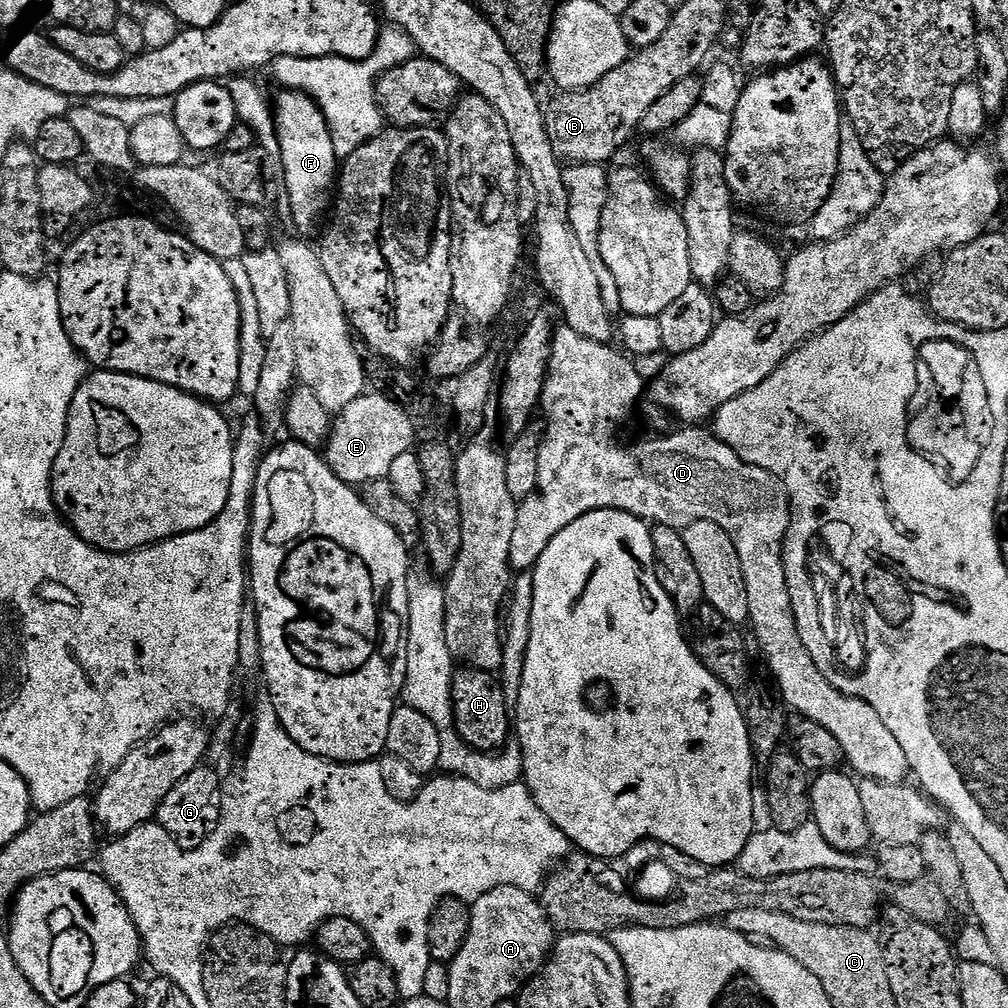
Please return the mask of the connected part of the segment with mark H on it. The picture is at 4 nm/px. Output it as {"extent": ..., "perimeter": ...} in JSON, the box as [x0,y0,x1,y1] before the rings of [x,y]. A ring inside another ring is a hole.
{"extent":[452,666,510,753],"perimeter":[[[460,666],[452,674],[453,718],[461,739],[478,752],[495,753],[510,740],[510,697],[491,672]]]}

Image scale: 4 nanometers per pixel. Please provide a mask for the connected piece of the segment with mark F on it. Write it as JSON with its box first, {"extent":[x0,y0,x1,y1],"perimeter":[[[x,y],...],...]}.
{"extent":[274,90,338,238],"perimeter":[[[291,90],[278,92],[277,96],[274,96],[274,113],[277,136],[281,144],[280,162],[284,166],[286,204],[288,200],[292,220],[296,223],[297,230],[301,232],[297,233],[301,237],[312,238],[308,236],[321,231],[330,212],[330,201],[338,184],[338,157],[334,150],[328,119],[324,116],[320,105],[305,92]]]}

